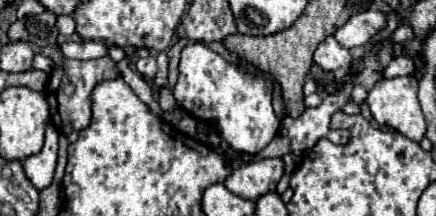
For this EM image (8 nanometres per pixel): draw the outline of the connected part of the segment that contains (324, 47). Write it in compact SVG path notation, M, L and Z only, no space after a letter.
M328 36L314 52L314 62L322 66L326 72L334 72L338 68L348 68L352 64L350 50L340 46L334 36Z

